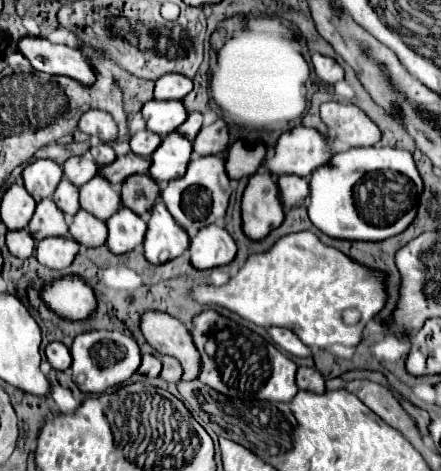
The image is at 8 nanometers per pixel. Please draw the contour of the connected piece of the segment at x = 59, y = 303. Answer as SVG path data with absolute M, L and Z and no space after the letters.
M78 274L62 276L58 280L48 282L40 290L40 298L48 310L68 322L86 320L98 308L94 288Z

